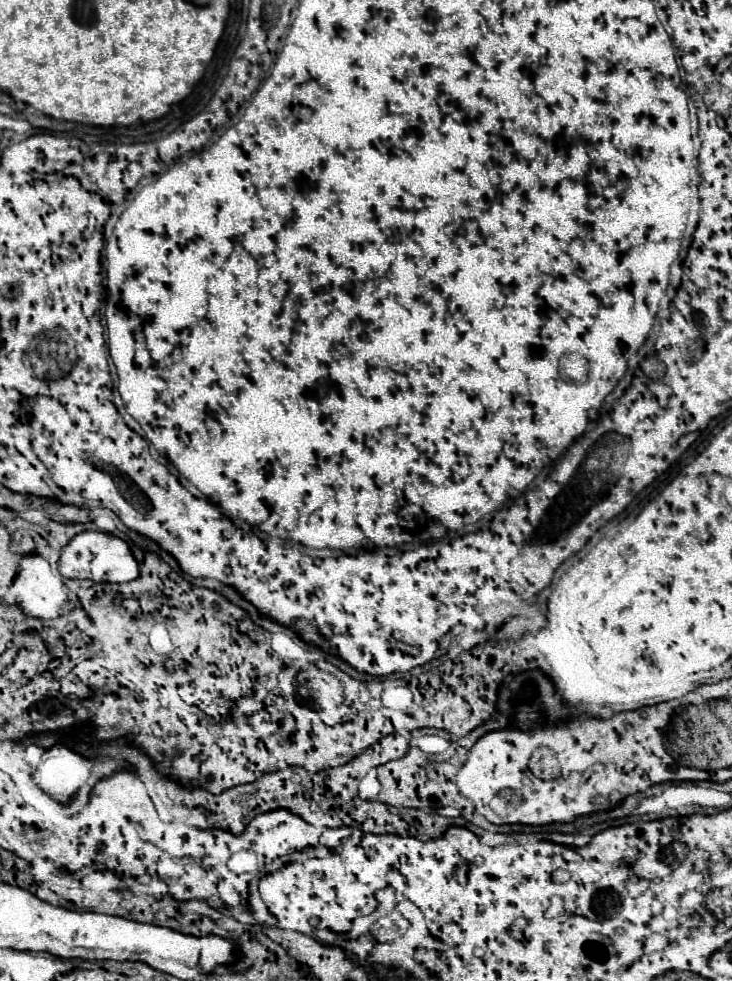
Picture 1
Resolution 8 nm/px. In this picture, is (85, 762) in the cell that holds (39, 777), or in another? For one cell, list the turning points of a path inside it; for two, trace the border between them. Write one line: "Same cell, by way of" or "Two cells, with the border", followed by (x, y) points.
Same cell, by way of (63, 767)

